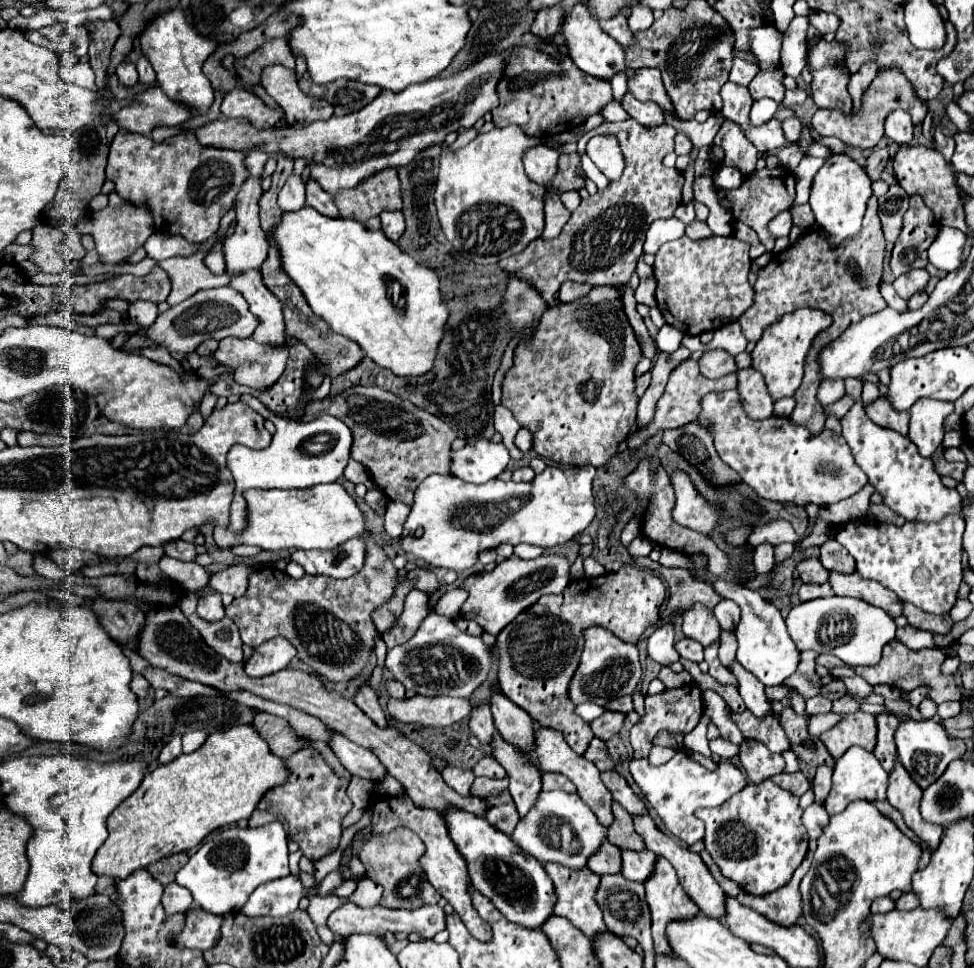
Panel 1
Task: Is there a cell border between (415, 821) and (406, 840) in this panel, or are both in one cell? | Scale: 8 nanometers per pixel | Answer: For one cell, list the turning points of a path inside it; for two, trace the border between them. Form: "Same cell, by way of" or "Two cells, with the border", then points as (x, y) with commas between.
Two cells, with the border (388, 835), (388, 833), (391, 833), (398, 827), (408, 828), (420, 836), (425, 848)

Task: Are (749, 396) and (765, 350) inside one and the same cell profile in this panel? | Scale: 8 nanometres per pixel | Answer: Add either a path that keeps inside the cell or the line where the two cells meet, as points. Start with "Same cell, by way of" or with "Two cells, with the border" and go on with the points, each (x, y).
Two cells, with the border (751, 366), (764, 376), (764, 381), (766, 387), (768, 388), (771, 400), (774, 400)

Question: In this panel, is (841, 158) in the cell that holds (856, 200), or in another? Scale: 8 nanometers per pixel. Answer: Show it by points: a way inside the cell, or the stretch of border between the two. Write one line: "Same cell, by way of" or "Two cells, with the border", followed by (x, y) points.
Same cell, by way of (850, 171)

